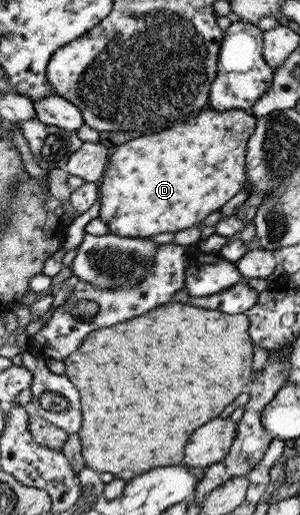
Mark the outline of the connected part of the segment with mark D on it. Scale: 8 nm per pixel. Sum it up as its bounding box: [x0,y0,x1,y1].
[98,109,257,238]

